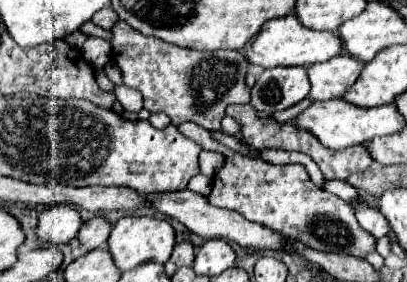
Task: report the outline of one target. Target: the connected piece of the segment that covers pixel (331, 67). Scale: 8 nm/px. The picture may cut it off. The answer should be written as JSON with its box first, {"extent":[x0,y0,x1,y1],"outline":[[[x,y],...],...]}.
{"extent":[308,55,364,101],"outline":[[[336,55],[334,59],[310,65],[308,79],[310,79],[310,99],[312,101],[326,101],[342,97],[342,93],[358,79],[364,63],[352,59],[350,55]]]}

